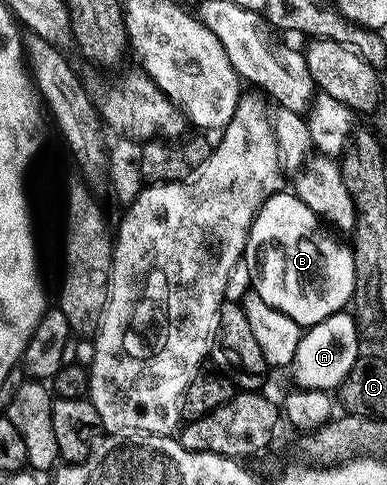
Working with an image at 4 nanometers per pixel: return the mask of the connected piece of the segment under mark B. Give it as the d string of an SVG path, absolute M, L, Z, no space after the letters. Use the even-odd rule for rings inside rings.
M280 190L259 207L259 213L247 233L246 259L256 260L259 269L253 272L253 290L269 302L281 314L289 314L293 322L304 329L314 326L333 314L344 311L352 303L355 294L355 254L350 247L338 244L332 233L321 223L317 214L301 202L301 198L291 190Z

